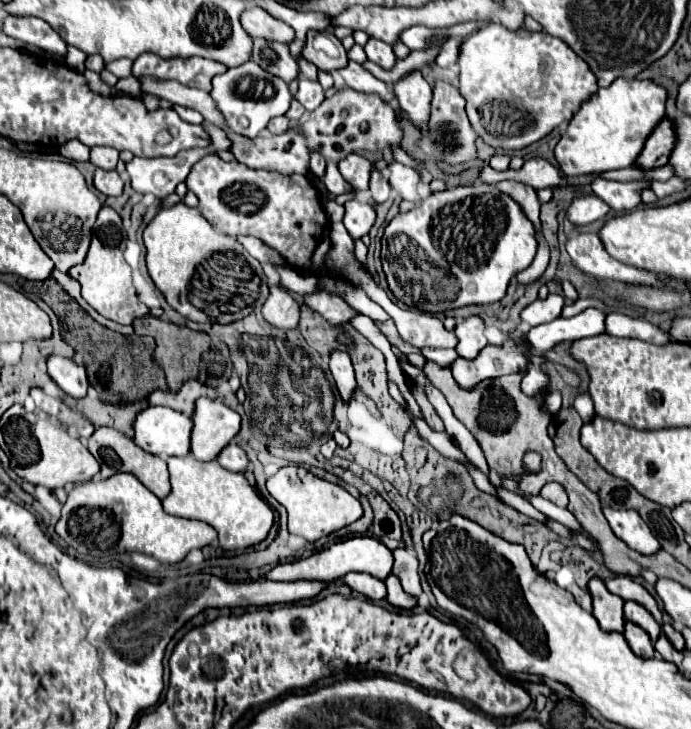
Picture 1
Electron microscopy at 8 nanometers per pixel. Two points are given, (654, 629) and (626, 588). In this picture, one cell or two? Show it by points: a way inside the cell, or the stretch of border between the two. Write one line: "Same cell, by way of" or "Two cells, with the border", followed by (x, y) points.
Two cells, with the border (625, 601), (633, 600), (640, 603), (643, 607), (647, 608), (647, 611), (651, 612), (651, 615), (659, 623)

